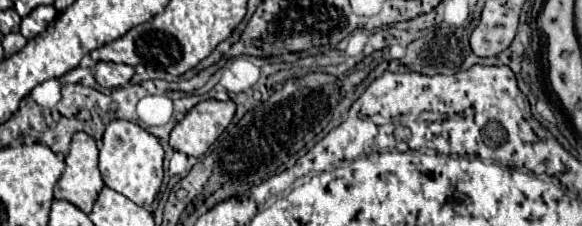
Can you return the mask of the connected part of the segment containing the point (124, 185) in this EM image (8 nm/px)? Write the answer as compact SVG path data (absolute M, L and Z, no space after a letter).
M116 119L106 127L104 145L100 149L100 173L106 187L126 195L136 205L150 205L162 185L164 149L160 141L138 123Z

